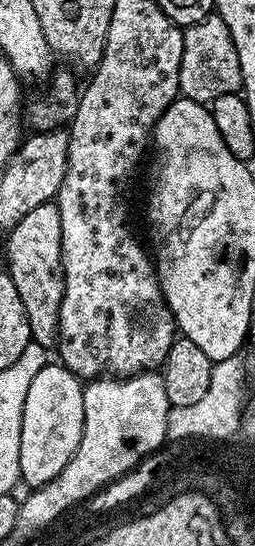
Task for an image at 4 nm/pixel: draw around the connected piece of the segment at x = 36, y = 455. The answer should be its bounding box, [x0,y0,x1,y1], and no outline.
[19,364,83,488]

